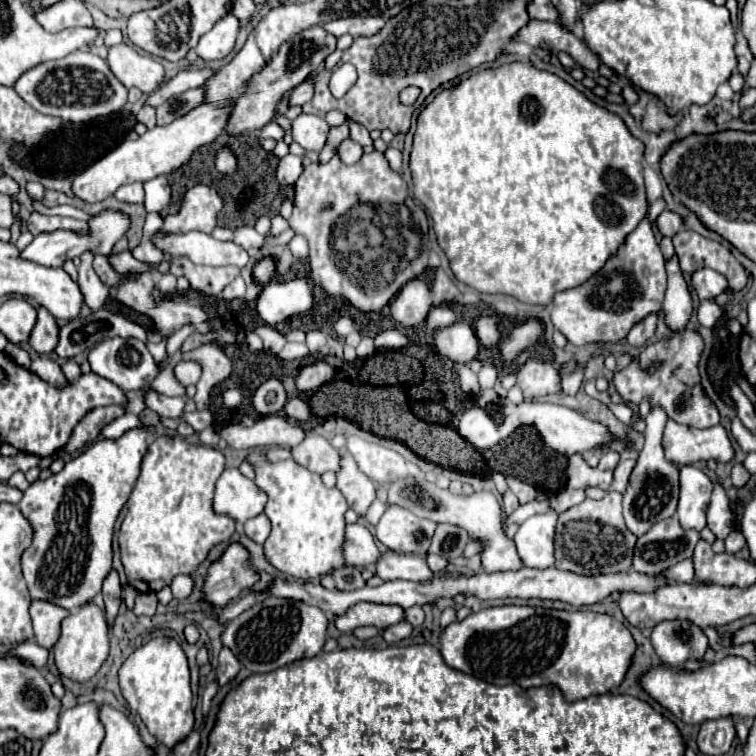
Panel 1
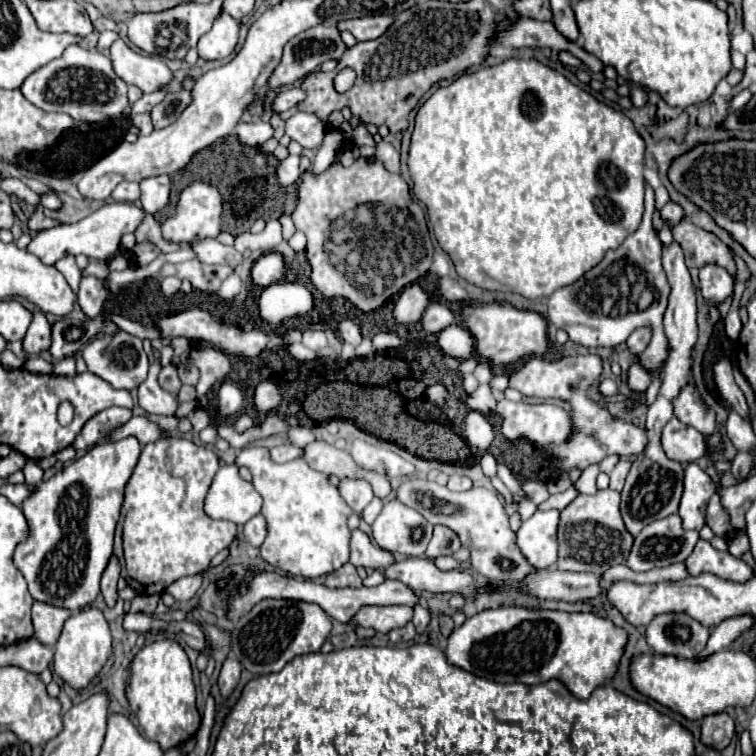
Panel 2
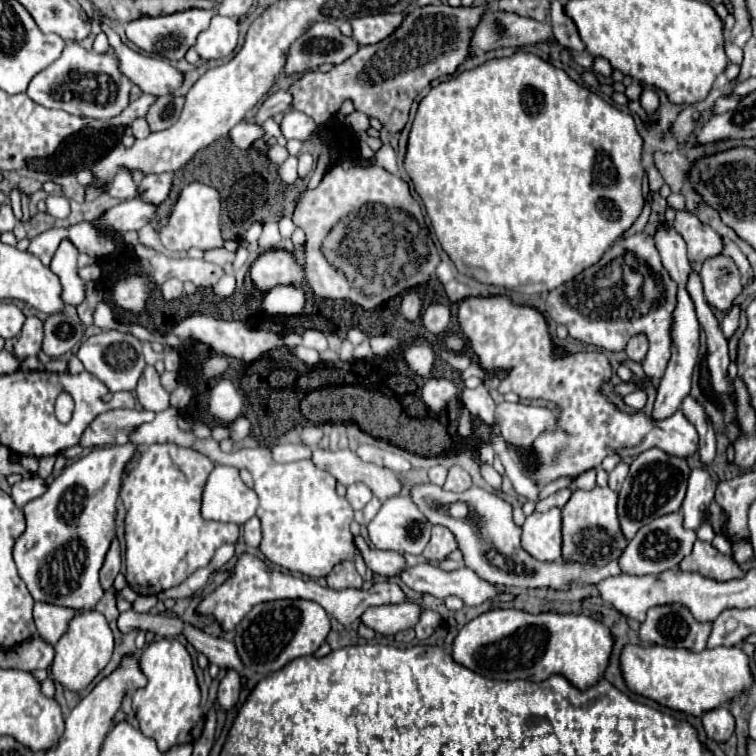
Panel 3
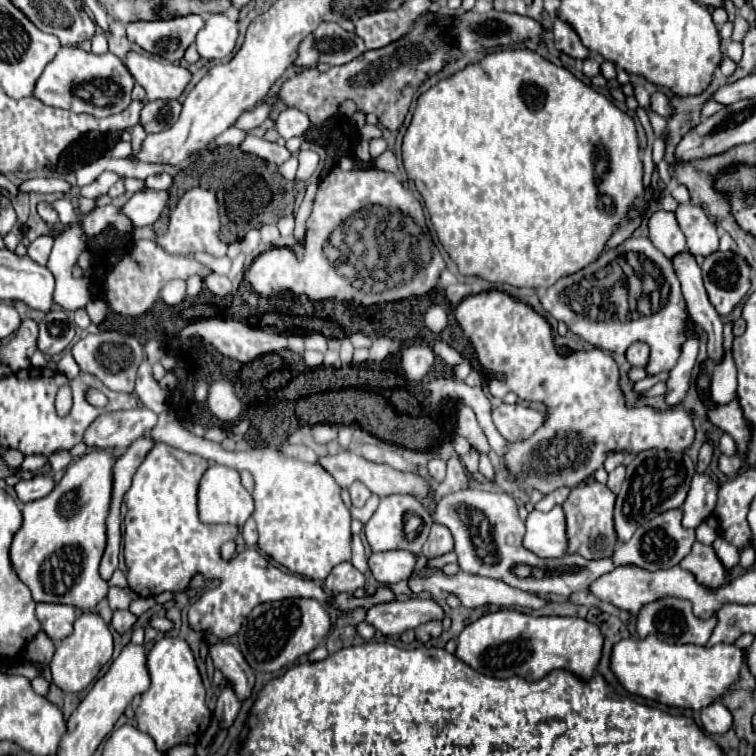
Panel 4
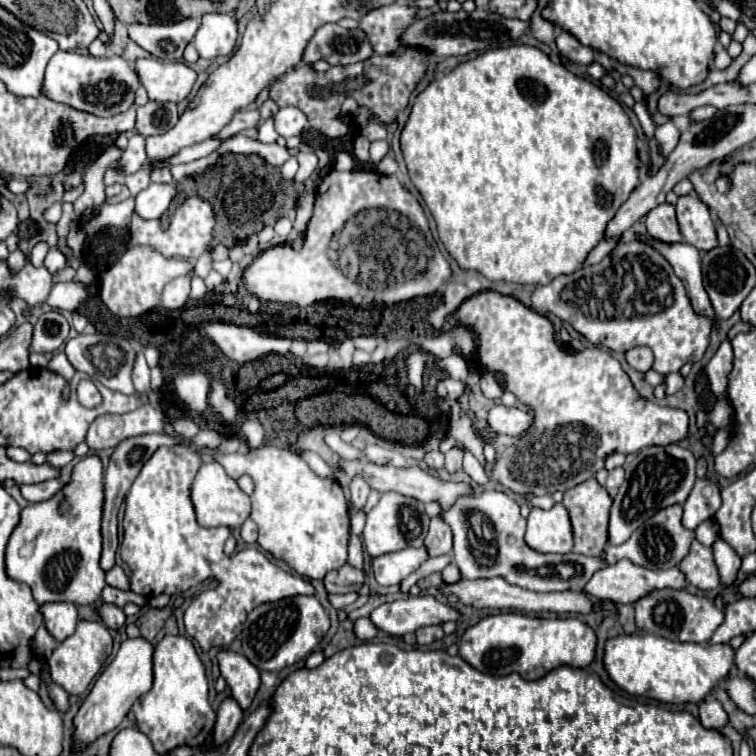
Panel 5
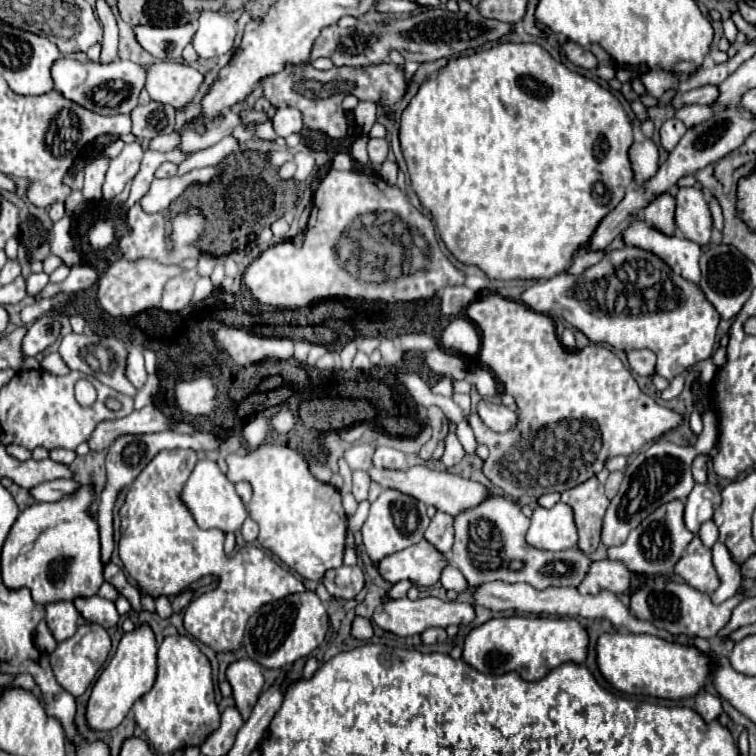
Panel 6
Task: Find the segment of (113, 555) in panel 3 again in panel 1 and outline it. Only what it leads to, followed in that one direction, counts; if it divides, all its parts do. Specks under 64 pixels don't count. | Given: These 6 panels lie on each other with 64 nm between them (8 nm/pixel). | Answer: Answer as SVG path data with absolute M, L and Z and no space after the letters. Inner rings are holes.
M114 570L104 580L102 594L104 594L104 604L106 604L106 622L112 628L116 614L118 614L118 608L120 608L120 602L122 602L122 586L120 586L118 574Z

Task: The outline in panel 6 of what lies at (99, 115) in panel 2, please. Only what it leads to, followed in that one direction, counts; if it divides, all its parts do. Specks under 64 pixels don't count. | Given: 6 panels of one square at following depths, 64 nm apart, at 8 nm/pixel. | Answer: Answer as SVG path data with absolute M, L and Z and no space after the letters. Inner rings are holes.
M60 56L52 64L52 82L54 90L68 98L70 102L76 102L78 106L84 106L86 110L92 110L102 116L114 116L114 114L126 114L136 108L138 94L144 88L144 68L130 62L130 60L114 60L114 62L92 62L92 60L76 60Z

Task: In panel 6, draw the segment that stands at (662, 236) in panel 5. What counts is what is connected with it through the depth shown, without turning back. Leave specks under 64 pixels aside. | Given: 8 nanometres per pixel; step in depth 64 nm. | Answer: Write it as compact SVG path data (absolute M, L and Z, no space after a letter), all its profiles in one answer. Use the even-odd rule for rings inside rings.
M668 194L658 196L644 208L644 220L648 226L656 226L656 230L664 230L664 234L676 234L676 220L672 218L674 198Z

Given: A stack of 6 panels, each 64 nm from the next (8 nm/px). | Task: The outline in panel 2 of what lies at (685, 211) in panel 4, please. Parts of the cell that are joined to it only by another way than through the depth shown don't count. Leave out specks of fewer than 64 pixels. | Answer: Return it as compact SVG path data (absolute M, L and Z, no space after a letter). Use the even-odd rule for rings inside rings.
M686 218L672 228L672 234L674 234L674 242L680 242L680 248L684 250L684 260L688 268L696 266L701 268L712 262L716 266L724 266L736 280L734 254L714 234L704 232Z

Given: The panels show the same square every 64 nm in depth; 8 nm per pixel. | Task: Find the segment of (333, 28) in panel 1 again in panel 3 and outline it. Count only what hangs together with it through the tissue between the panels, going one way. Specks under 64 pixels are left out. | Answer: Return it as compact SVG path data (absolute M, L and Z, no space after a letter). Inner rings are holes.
M376 14L352 20L354 38L360 44L376 44L390 36L402 22L402 14Z

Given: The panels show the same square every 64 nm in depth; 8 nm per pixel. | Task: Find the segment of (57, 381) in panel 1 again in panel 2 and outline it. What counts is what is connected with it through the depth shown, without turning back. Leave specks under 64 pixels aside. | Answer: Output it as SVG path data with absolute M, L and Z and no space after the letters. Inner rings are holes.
M36 356L36 358L28 358L26 360L26 370L34 372L34 374L54 374L54 364L42 356Z

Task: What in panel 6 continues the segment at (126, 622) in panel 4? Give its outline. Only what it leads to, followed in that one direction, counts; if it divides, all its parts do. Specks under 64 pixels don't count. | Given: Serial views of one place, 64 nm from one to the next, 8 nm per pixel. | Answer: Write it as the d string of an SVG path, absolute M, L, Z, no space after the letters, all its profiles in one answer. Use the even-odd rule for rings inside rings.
M92 596L92 598L78 598L74 600L78 612L94 622L94 624L100 624L104 628L112 628L120 622L120 614L116 610L116 604L110 602L110 600L104 600L100 596Z

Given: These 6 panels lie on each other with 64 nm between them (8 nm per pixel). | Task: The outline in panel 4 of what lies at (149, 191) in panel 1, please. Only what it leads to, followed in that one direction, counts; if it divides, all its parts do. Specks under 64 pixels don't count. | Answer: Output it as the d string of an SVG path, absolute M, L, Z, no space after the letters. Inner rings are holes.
M160 172L160 174L156 174L156 176L148 176L148 178L144 180L144 184L146 184L146 188L156 190L156 192L168 190L168 188L172 186L172 176L170 176L168 172Z

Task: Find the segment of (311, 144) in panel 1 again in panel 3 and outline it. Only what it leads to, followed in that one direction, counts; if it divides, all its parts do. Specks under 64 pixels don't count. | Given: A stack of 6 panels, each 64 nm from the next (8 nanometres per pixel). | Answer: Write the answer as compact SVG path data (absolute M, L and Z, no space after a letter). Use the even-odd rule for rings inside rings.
M290 110L284 116L280 128L282 128L282 134L284 134L286 140L296 138L296 140L306 142L306 140L310 140L312 136L318 134L318 124L312 122L312 118L308 118L306 114L300 114L298 110Z

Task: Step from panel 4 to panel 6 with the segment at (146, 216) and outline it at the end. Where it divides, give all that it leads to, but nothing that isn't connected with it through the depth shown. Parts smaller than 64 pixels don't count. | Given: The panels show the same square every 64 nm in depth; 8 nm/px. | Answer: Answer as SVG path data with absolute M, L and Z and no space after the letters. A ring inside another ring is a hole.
M202 168L202 170L192 170L184 176L172 176L172 178L162 178L154 180L150 190L140 198L142 210L148 214L164 212L174 198L178 198L190 184L206 184L212 180L212 176L218 172L218 168Z

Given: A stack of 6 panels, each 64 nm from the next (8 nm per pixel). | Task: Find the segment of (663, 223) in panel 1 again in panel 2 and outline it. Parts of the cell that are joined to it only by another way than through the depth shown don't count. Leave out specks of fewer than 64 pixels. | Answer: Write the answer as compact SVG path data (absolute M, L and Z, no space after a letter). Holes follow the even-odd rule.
M668 202L668 204L660 210L660 216L662 216L664 224L672 228L672 226L676 226L676 222L680 222L680 218L684 218L684 212L682 212L682 208L680 208L678 204Z

